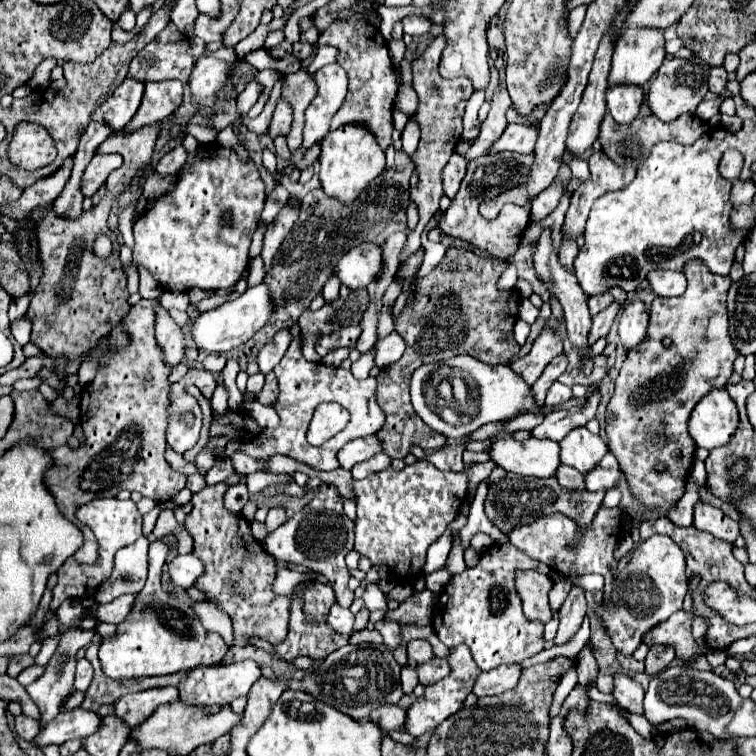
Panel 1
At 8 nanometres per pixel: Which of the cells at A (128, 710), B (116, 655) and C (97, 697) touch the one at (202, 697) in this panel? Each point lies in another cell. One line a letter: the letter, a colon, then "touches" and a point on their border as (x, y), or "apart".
A: touches (178, 693)
B: touches (203, 666)
C: touches (182, 679)

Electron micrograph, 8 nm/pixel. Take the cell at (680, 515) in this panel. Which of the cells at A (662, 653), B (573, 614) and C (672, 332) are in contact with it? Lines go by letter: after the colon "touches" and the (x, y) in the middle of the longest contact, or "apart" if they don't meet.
A: apart
B: apart
C: touches (679, 499)

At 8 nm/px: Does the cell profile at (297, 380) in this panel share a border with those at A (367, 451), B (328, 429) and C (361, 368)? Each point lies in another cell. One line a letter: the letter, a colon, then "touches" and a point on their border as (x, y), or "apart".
A: touches (346, 443)
B: touches (340, 430)
C: touches (355, 377)

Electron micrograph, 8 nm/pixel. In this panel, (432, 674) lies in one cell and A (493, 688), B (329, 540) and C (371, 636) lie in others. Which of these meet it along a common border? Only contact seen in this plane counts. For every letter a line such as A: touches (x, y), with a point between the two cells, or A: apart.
A: apart
B: apart
C: apart

